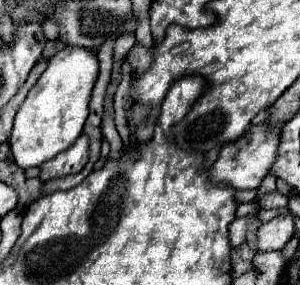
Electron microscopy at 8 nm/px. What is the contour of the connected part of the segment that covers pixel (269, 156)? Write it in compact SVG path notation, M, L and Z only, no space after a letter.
M265 124L261 126L251 126L247 134L243 134L239 140L233 144L227 144L221 148L219 158L211 166L209 172L209 182L213 184L227 184L235 190L249 190L249 188L259 188L261 180L269 174L269 168L273 164L273 156L277 154L277 144L279 144L281 128L267 128Z

